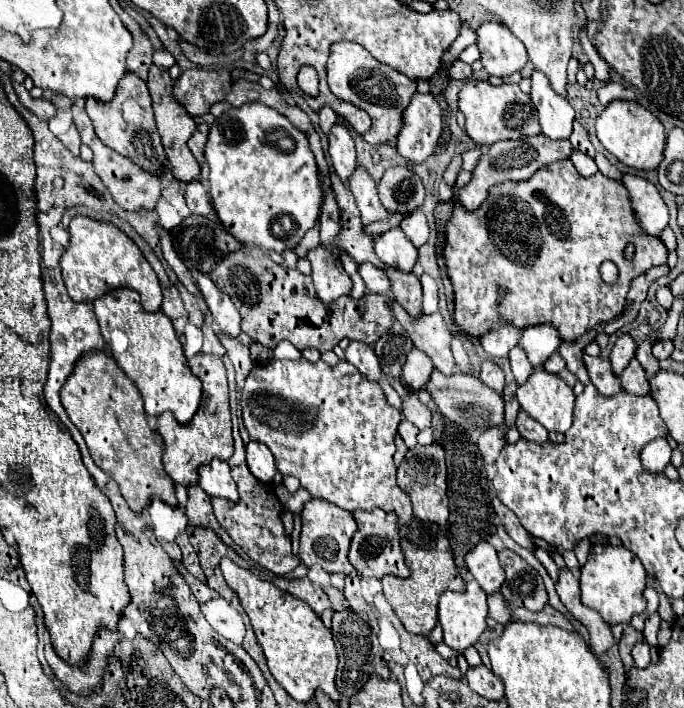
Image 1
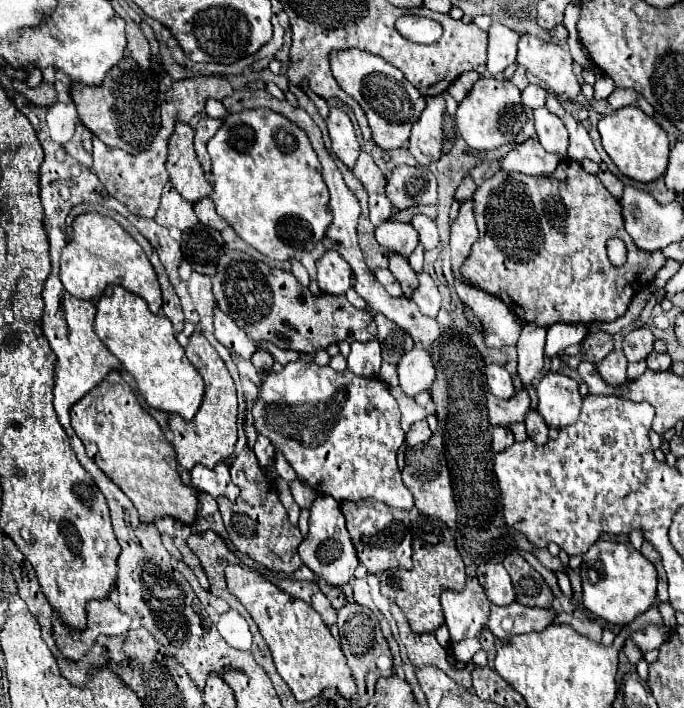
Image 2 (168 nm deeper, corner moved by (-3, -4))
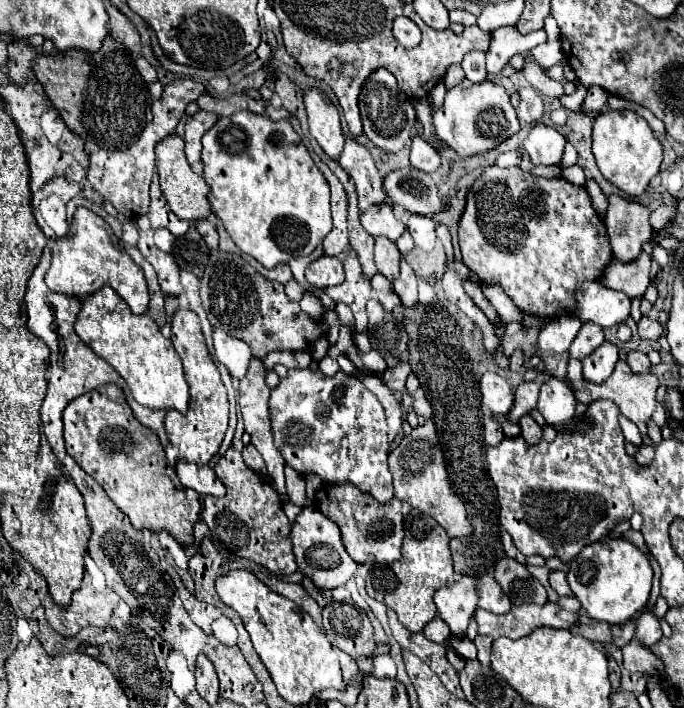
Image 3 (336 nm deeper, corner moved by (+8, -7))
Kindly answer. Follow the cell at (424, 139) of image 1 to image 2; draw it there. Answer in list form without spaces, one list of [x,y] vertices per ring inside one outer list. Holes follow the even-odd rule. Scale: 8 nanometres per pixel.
[[[427,96],[425,102],[427,106],[421,112],[419,120],[413,124],[409,138],[409,152],[421,166],[429,166],[431,162],[437,162],[441,158],[441,148],[443,148],[441,122],[445,112],[445,98]]]

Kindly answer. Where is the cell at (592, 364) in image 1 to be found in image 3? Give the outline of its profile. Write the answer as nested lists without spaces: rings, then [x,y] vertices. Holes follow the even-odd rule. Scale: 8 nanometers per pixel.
[[[604,341],[592,355],[588,355],[582,361],[584,363],[582,375],[586,381],[604,383],[608,375],[612,375],[616,361],[618,361],[618,347],[610,341]]]

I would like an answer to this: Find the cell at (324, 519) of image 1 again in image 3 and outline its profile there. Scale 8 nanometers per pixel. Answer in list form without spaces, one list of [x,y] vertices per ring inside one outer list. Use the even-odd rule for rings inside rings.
[[[314,505],[304,507],[302,513],[296,517],[290,537],[292,537],[292,543],[294,543],[294,555],[296,555],[298,569],[306,577],[310,577],[316,587],[334,589],[334,587],[340,587],[348,579],[354,577],[358,565],[344,549],[338,525],[332,523],[328,517],[324,517],[320,511],[316,511]]]

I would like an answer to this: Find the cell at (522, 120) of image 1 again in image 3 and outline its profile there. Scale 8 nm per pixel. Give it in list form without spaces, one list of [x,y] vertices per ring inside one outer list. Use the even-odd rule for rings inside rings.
[[[462,79],[458,85],[448,89],[442,107],[438,107],[432,115],[432,123],[434,123],[436,135],[448,147],[452,147],[460,157],[486,153],[492,147],[500,145],[504,139],[520,131],[516,109],[512,107],[508,93],[504,91],[502,85],[490,83],[490,81],[472,83],[468,79]]]

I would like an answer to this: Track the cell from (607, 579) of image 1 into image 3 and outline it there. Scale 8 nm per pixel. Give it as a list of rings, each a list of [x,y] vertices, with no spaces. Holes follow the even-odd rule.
[[[602,539],[580,551],[570,561],[568,583],[582,609],[594,621],[606,621],[610,625],[624,625],[634,613],[648,603],[652,589],[652,565],[648,557],[628,539]]]

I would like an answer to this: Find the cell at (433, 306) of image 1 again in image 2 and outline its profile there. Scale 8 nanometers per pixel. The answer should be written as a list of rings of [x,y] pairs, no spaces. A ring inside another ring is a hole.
[[[427,272],[419,274],[419,288],[415,290],[413,302],[419,306],[419,310],[425,316],[437,318],[437,314],[441,310],[441,296],[439,296],[439,290],[437,290],[433,278]]]

